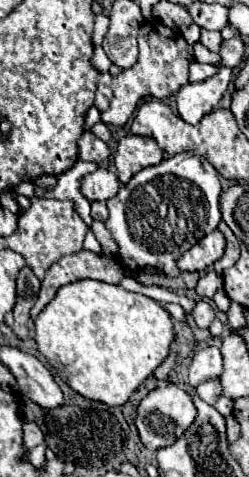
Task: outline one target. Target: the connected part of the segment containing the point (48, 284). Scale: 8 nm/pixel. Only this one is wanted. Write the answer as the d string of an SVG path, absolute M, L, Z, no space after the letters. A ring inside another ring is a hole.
M81 250L71 256L63 256L61 260L57 260L57 264L53 264L53 268L49 268L46 272L41 282L37 302L31 308L31 320L40 314L61 286L83 278L119 284L119 280L123 278L123 268L113 258L107 258L105 254L99 256L87 250Z

